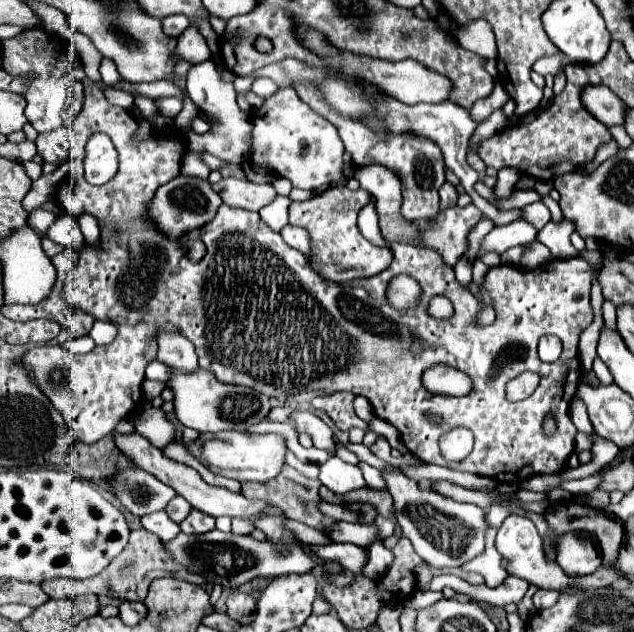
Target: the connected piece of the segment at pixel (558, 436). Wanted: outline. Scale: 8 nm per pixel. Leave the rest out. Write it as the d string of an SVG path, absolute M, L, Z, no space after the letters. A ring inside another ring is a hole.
M86 86L86 88L84 88L84 108L82 108L82 112L80 112L80 116L72 122L74 142L70 144L70 150L72 150L72 156L74 156L74 170L72 170L70 176L66 178L66 186L70 186L70 192L76 194L76 196L82 200L82 204L84 204L84 212L92 214L92 216L98 220L100 230L108 228L110 234L100 234L100 244L96 244L96 246L86 244L86 246L80 250L80 254L78 254L78 256L80 256L78 266L70 272L68 282L66 282L66 286L64 286L64 294L66 294L66 302L70 302L70 306L74 306L74 308L78 308L78 310L84 310L86 314L92 314L96 320L114 322L114 324L118 326L118 334L116 338L111 344L95 346L92 352L82 354L82 356L74 356L74 354L64 356L64 348L56 348L56 346L48 346L48 344L46 344L46 346L34 346L34 348L30 348L30 350L22 356L22 366L26 366L26 370L30 372L30 378L32 378L32 380L36 382L36 386L46 394L46 398L50 398L52 406L54 406L54 408L64 416L64 420L66 420L68 426L74 430L74 434L78 436L80 442L84 442L84 444L94 444L94 442L102 440L104 436L112 434L114 428L116 428L122 420L134 416L132 412L138 410L138 406L142 404L142 380L144 380L144 370L146 370L146 366L148 366L152 360L156 360L157 357L158 332L160 332L160 330L168 330L168 332L180 332L182 336L186 336L186 338L194 344L194 348L196 348L200 368L210 370L210 372L212 372L220 382L224 382L224 384L240 384L240 386L248 386L248 388L252 388L252 390L256 390L256 392L262 392L262 394L266 394L266 396L278 398L278 400L282 400L282 402L290 402L290 400L296 400L296 402L304 402L304 400L306 400L306 402L310 402L310 400L314 398L314 394L320 394L320 392L322 392L322 394L330 394L330 392L338 392L338 390L350 390L350 392L354 392L354 394L366 396L366 398L370 400L370 404L372 404L376 416L382 418L382 420L386 420L386 422L390 422L390 424L394 424L394 428L400 432L402 442L406 444L406 448L408 448L416 458L420 458L424 464L448 466L448 468L452 468L452 470L472 472L472 474L478 474L478 476L488 476L488 478L494 478L496 482L502 482L502 484L514 484L514 486L526 482L528 476L534 476L534 474L558 474L558 472L562 472L562 470L566 468L566 460L568 460L568 456L574 452L574 436L576 436L576 432L578 432L578 430L574 428L570 416L568 416L570 400L574 398L576 388L578 388L578 380L580 380L578 338L580 338L582 330L588 328L588 326L592 324L592 320L594 320L592 306L590 306L592 266L590 266L584 258L576 256L576 258L570 258L570 260L550 260L548 264L538 266L538 270L520 270L520 268L504 266L504 264L502 264L502 266L496 266L496 268L490 268L488 274L486 274L484 286L486 286L486 290L490 292L490 296L492 296L492 300L494 300L494 308L498 310L496 320L494 320L492 326L482 326L482 324L478 324L478 314L480 314L478 300L476 300L476 298L474 298L466 288L462 288L462 286L456 282L452 270L446 270L444 266L438 266L438 254L430 254L430 250L422 250L422 248L414 248L414 246L406 246L406 244L392 244L392 256L394 256L394 258L392 258L392 264L390 264L382 274L378 274L378 276L374 276L374 278L364 278L364 280L346 282L346 284L334 284L334 282L326 282L324 278L320 278L318 274L314 274L314 270L310 270L310 264L306 262L306 256L304 256L302 252L290 248L290 246L280 238L278 232L272 232L272 230L262 222L262 218L260 218L258 212L248 212L248 210L232 208L232 206L228 206L228 204L222 204L222 206L218 208L218 212L216 212L214 220L210 220L208 224L204 224L204 244L206 244L206 250L208 250L208 254L204 256L204 262L190 262L190 260L186 258L186 248L184 248L184 244L186 244L186 234L180 236L180 238L166 238L166 236L164 236L156 226L150 224L152 220L148 218L148 212L146 212L146 208L148 208L146 204L152 200L154 192L156 192L156 190L158 190L166 180L170 180L170 176L178 176L180 162L182 162L182 156L184 156L184 150L186 150L184 138L182 138L182 134L180 134L176 128L164 128L164 130L160 130L160 138L158 138L158 134L154 134L150 140L138 142L138 140L134 138L136 130L138 130L138 120L136 120L134 116L130 116L128 110L108 104L108 100L104 98L104 92L102 92L100 88L96 88L96 86ZM94 132L104 132L104 134L108 134L110 140L112 140L112 144L114 144L114 148L118 150L118 156L120 156L120 168L118 168L118 174L116 174L114 182L108 182L106 186L90 186L90 184L84 182L84 174L82 174L82 170L84 170L84 156L86 156L84 144L88 142L88 138L90 138ZM238 232L246 232L246 266L244 266L244 270L232 270L232 268L236 268L234 264L238 262L238 248L236 248L236 246L238 246L238 240L236 240L236 238L238 238ZM398 274L408 274L408 276L416 278L422 288L422 295L420 296L420 300L418 300L418 304L416 304L414 308L410 308L410 310L394 310L394 308L388 304L388 300L386 300L386 288L388 288L390 280L392 280L394 276L398 276ZM236 278L238 278L238 290L236 290L234 296L238 296L238 298L222 298L222 296L226 296L228 292L232 292L232 284L234 284ZM436 294L446 296L446 298L452 300L452 304L454 304L454 316L452 316L450 320L434 320L434 318L430 318L430 316L426 314L428 300L430 300L432 296L436 296ZM544 334L554 334L554 336L558 336L558 338L562 340L562 344L564 344L564 350L562 350L560 360L556 360L556 362L552 362L552 364L546 364L546 362L542 362L542 360L538 358L538 350L536 350L536 348L538 348L538 340L540 340ZM436 364L452 364L454 368L458 368L458 370L462 370L464 374L468 374L468 376L472 378L472 382L474 382L472 392L470 392L468 396L462 396L462 398L452 398L452 396L444 396L444 394L438 394L438 396L436 396L436 394L428 392L428 390L422 386L422 374L424 374L428 368L436 366ZM526 370L540 374L538 392L534 390L534 394L532 394L530 398L522 400L522 402L508 402L508 400L506 400L506 394L504 394L504 386L506 386L506 382L512 380L514 374L520 374L520 372L526 372ZM338 372L346 372L346 374L344 374L342 378L340 378L340 376L336 378ZM440 410L444 412L444 414L442 414L442 424L444 424L444 428L446 428L444 432L452 430L454 426L466 426L466 428L470 428L470 430L474 432L474 438L476 438L474 450L472 450L472 454L466 456L462 462L446 462L446 460L442 458L440 450L438 450L438 438L442 436L442 434L440 434L440 422L430 422L428 416L438 416L438 418L440 418ZM548 414L552 414L554 420L556 420L556 432L554 432L552 436L546 436L546 434L544 434L544 428L542 428L544 418L546 418ZM498 420L516 420L518 426L512 428L512 434L510 434L510 436L500 436L500 438L498 438Z

